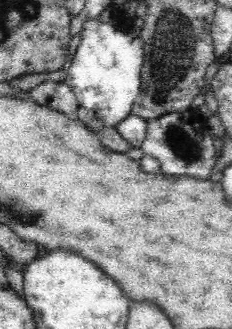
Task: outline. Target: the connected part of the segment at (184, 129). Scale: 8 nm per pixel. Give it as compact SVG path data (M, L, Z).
M191 110L171 113L147 122L147 132L141 149L144 155L152 156L161 166L161 173L168 177L190 176L209 179L216 163L216 148L213 136L208 133L205 121Z

